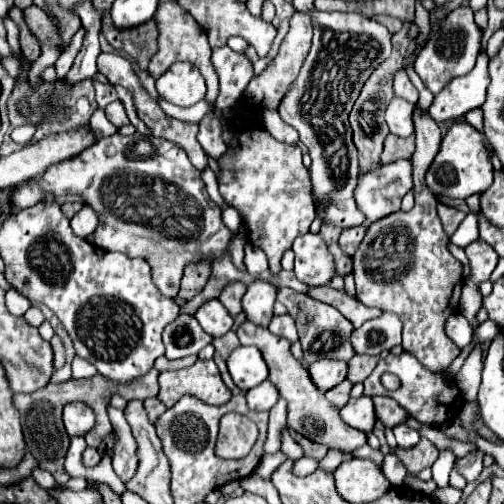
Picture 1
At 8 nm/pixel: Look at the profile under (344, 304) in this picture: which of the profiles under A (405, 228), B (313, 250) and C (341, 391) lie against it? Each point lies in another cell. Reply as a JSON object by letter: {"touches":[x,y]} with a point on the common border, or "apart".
{"A":{"touches":[367,305]},"B":{"touches":[319,286]},"C":"apart"}

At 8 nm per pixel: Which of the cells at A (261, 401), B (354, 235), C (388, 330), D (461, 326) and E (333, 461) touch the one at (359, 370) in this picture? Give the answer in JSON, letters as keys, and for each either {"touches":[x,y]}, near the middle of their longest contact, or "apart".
{"A":"apart","B":"apart","C":{"touches":[367,354]},"D":"apart","E":"apart"}

